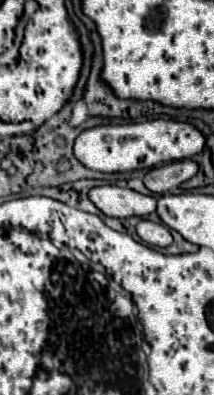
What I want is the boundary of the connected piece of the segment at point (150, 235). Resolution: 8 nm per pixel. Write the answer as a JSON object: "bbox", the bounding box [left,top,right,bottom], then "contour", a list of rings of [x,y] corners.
{"bbox":[136,220,172,246],"contour":[[[140,220],[136,224],[136,232],[150,246],[170,246],[172,244],[172,234],[162,224],[156,224],[150,220]]]}

